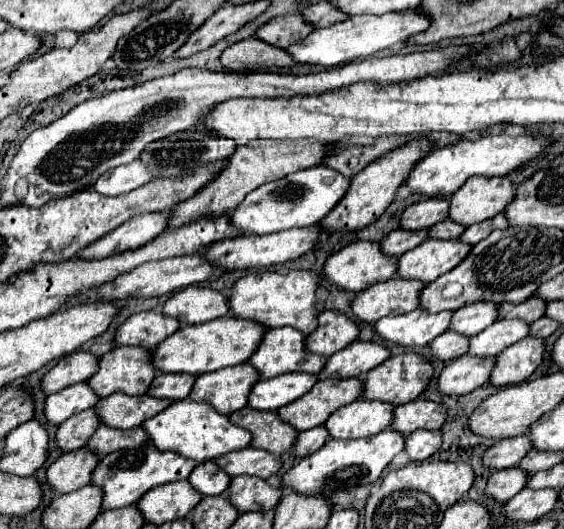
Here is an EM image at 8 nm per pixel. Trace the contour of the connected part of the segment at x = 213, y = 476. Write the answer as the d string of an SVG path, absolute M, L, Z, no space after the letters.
M212 460L202 462L194 468L194 472L190 474L190 484L204 496L216 496L216 494L224 494L230 486L230 476L220 470L220 466Z

